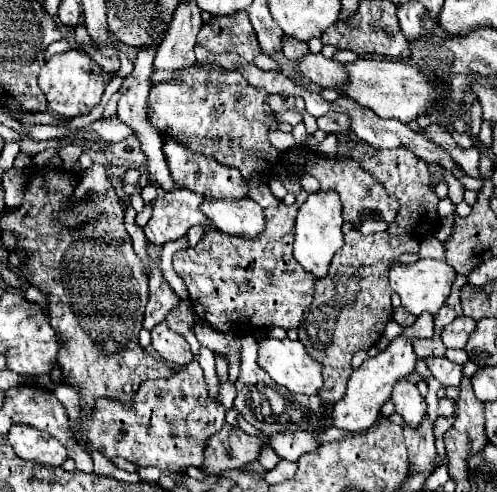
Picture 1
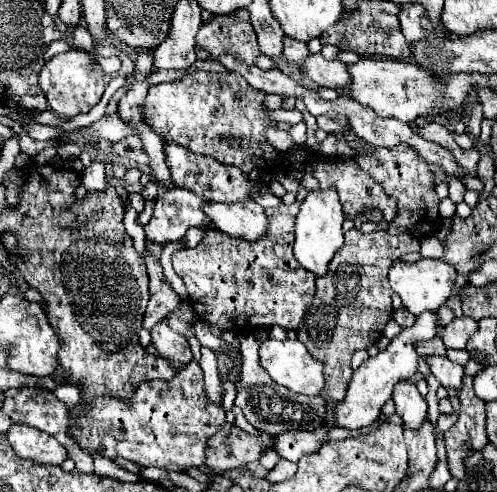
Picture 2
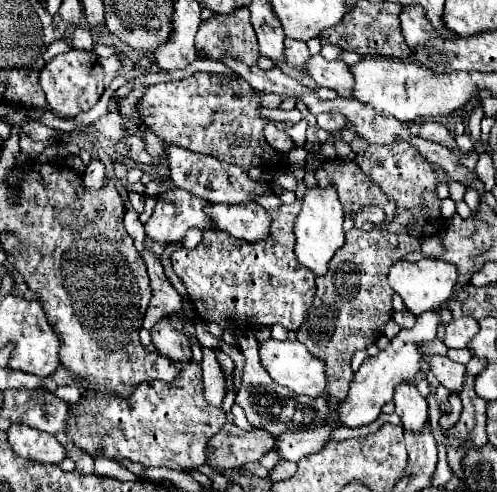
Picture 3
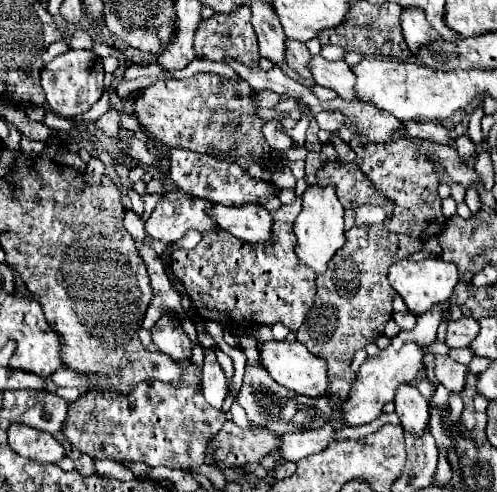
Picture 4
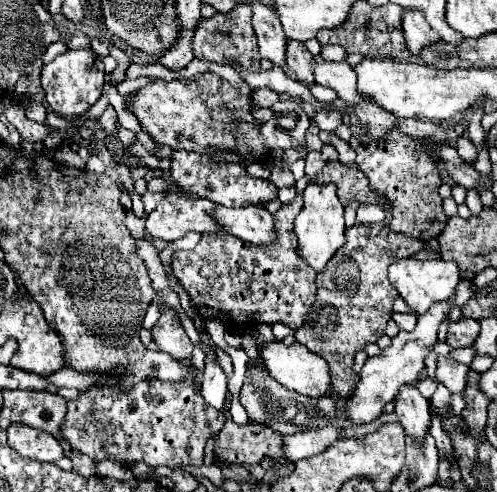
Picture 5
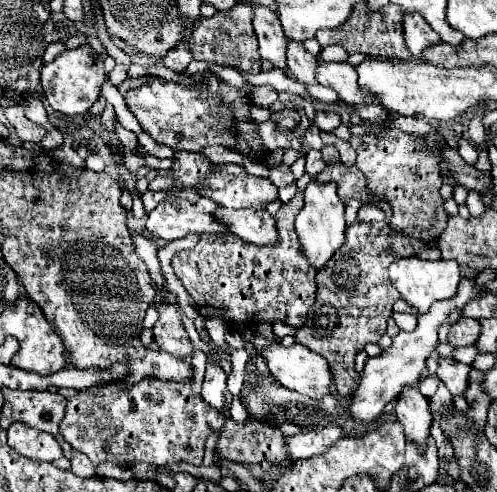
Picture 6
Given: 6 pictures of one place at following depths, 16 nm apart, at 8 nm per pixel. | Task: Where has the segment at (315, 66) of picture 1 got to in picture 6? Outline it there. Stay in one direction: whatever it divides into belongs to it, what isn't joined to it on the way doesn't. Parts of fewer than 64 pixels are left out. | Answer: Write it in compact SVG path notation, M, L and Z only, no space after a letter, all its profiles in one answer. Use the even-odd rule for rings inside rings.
M320 56L316 60L318 60L318 66L316 66L318 84L334 88L340 100L348 104L372 102L372 96L358 88L356 70L348 62L324 62Z

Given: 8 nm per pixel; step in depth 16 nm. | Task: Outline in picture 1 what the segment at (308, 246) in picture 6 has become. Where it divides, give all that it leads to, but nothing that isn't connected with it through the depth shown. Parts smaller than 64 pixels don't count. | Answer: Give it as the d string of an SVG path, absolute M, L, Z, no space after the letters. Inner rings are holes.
M316 192L316 194L310 194L308 200L298 210L294 258L316 280L328 276L328 268L330 268L332 256L344 246L342 222L344 222L342 220L342 204L340 204L340 198L336 196L336 192Z

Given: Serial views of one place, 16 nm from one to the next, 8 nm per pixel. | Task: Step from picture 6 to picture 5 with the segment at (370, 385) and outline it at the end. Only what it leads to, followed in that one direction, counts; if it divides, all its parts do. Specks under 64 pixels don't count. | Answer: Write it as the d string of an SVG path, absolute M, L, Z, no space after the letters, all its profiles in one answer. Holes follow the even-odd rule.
M462 280L458 286L456 286L456 292L454 292L454 298L452 300L446 300L444 304L434 304L426 314L418 316L418 324L412 332L400 332L398 336L392 338L392 344L388 348L384 348L378 356L374 358L368 358L362 366L362 370L358 372L358 382L354 386L354 390L350 392L350 398L346 402L346 420L352 422L352 424L368 424L372 420L376 420L380 414L382 414L382 408L394 400L396 392L400 390L400 386L404 384L414 384L420 376L420 372L424 370L424 358L426 354L430 354L430 348L438 342L436 338L436 332L438 332L438 326L446 320L448 312L452 310L452 306L464 306L468 296L470 294L470 286L472 280Z

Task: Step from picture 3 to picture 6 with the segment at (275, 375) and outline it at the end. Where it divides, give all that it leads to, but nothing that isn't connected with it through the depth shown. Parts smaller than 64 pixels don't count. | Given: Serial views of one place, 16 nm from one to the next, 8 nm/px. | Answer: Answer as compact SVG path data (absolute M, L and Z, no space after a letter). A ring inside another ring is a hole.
M274 342L270 346L266 346L262 350L262 356L268 364L268 370L270 374L286 388L290 390L296 390L304 396L310 396L310 398L322 398L326 394L330 394L330 384L332 384L332 376L330 376L330 368L328 368L328 362L314 354L312 350L304 348L302 344L294 342L292 346L284 346L282 342Z

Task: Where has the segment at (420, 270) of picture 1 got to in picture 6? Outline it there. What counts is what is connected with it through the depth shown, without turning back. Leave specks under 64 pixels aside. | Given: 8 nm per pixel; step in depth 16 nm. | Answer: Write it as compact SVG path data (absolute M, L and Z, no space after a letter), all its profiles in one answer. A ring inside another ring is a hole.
M400 258L390 264L390 282L400 292L400 296L418 312L424 314L430 310L432 302L448 300L456 294L460 276L460 266L454 260L418 260L418 258Z

